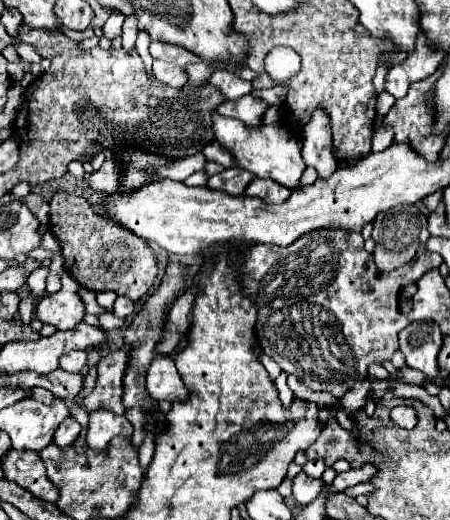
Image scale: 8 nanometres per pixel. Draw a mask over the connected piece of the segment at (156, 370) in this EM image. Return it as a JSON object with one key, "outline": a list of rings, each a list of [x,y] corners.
{"outline":[[[157,358],[151,364],[151,370],[147,370],[147,390],[151,398],[159,400],[187,400],[191,396],[191,390],[185,386],[181,374],[177,372],[177,366],[171,358]]]}

